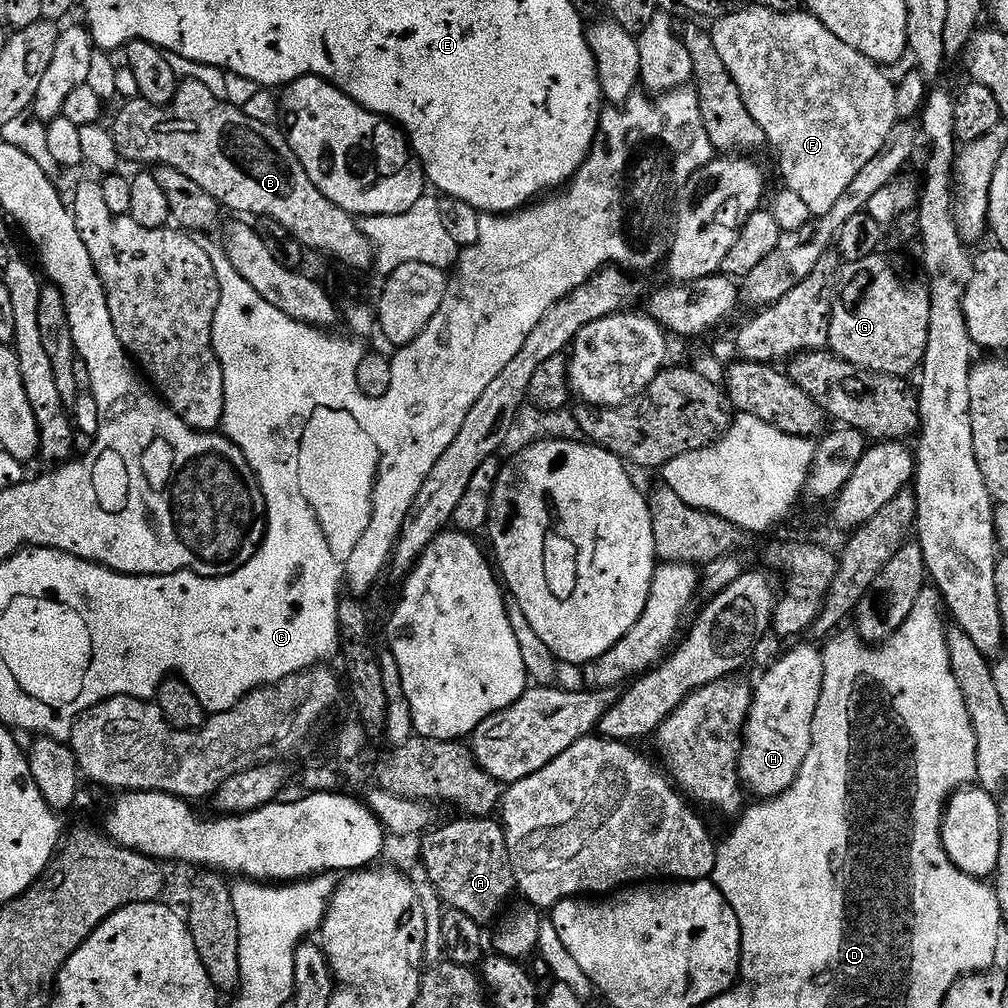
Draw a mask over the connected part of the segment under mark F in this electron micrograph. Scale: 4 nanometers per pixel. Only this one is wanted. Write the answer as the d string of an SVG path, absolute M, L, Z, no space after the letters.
M745 6L729 16L722 16L711 25L712 41L718 50L722 62L726 62L726 70L730 70L730 78L734 78L734 86L738 86L738 94L742 94L742 102L746 102L746 110L750 110L754 122L762 126L766 134L768 144L776 147L776 156L780 159L780 172L784 175L787 191L799 194L802 202L810 206L813 217L819 218L826 214L826 210L831 210L838 203L838 198L842 198L849 189L854 178L862 174L862 168L878 155L886 146L890 134L895 130L898 117L896 115L896 84L887 76L885 69L881 65L875 64L866 54L858 54L854 46L846 46L842 38L837 38L835 34L830 34L826 26L817 16L813 16L807 10L791 12L790 14L778 14L774 10L757 8L755 6Z

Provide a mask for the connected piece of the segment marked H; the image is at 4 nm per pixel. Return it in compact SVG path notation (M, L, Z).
M808 644L798 645L781 660L774 661L769 666L768 673L761 678L760 685L755 685L748 720L744 726L743 748L740 752L740 778L743 787L749 793L752 791L756 798L773 798L790 790L806 762L806 754L810 754L814 710L818 710L822 694L824 658L819 647Z

